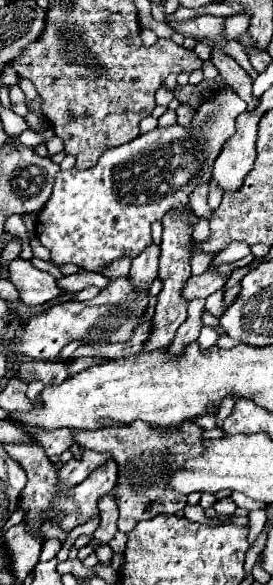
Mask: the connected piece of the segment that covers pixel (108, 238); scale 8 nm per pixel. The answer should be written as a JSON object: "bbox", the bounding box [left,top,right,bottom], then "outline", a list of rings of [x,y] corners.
{"bbox":[37,88,247,272],"outline":[[[219,88],[219,90],[213,90],[213,96],[203,100],[201,106],[195,110],[193,114],[193,120],[191,120],[191,126],[185,128],[185,126],[179,126],[179,124],[173,124],[173,126],[167,126],[167,128],[155,128],[153,132],[147,132],[147,134],[141,134],[137,136],[133,142],[127,142],[127,144],[121,144],[121,146],[115,146],[115,148],[109,148],[107,152],[103,152],[103,156],[99,158],[97,166],[89,168],[89,170],[77,170],[77,168],[71,168],[71,170],[65,170],[65,172],[59,172],[55,176],[55,186],[53,186],[53,194],[49,198],[49,202],[45,204],[45,208],[37,214],[37,238],[41,240],[41,244],[51,252],[51,260],[53,264],[57,266],[63,266],[63,264],[77,264],[79,268],[83,270],[91,270],[91,272],[103,272],[103,268],[107,268],[113,260],[121,260],[125,256],[129,258],[137,258],[145,248],[151,246],[151,224],[157,222],[157,220],[163,220],[165,214],[169,212],[185,212],[185,208],[189,208],[189,196],[191,192],[203,184],[203,182],[209,182],[213,176],[213,164],[217,160],[217,156],[221,154],[221,148],[227,144],[227,140],[235,134],[235,118],[245,112],[247,104],[233,92],[233,88]]]}

